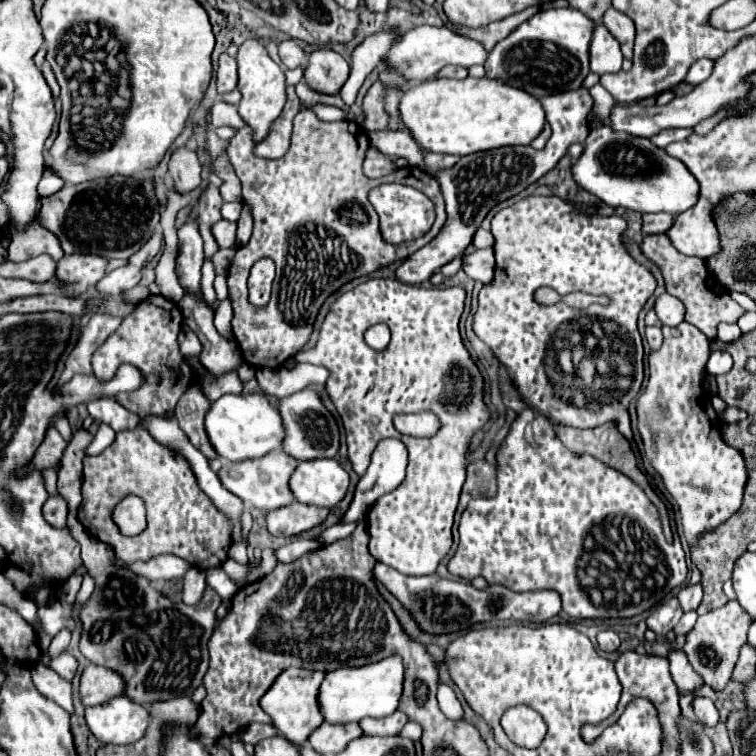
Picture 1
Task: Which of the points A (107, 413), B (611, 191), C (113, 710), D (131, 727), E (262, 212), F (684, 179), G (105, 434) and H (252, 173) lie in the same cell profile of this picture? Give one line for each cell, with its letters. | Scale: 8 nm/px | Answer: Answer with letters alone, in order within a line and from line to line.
A
B F
C D
E H
G

